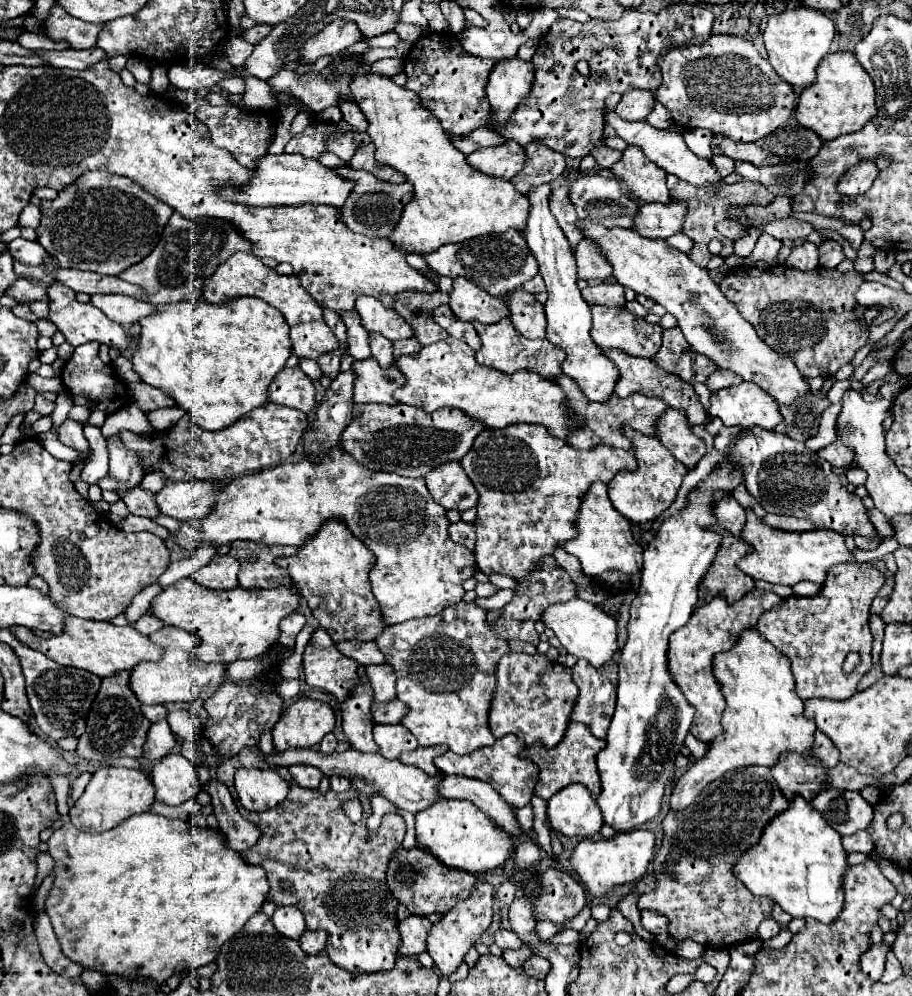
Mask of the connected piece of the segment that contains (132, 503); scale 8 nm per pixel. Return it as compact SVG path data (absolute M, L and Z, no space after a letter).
M139 485L129 489L127 493L121 495L121 501L127 505L131 515L141 515L141 517L157 517L157 505L153 503L153 493L141 489Z

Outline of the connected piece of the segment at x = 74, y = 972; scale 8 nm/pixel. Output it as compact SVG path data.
M43 911L43 913L37 913L37 919L35 919L35 935L37 935L37 943L39 943L39 951L45 959L45 963L59 975L63 977L79 977L83 973L83 969L73 963L71 959L67 959L63 953L61 953L61 947L59 947L59 941L53 933L53 927L51 927L51 919L49 915Z

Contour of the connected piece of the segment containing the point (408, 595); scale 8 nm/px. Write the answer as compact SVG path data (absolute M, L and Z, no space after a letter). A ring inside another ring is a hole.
M333 447L329 457L319 461L319 465L311 465L311 461L301 459L293 465L281 463L261 473L235 477L219 491L217 501L207 517L183 521L179 531L173 533L173 537L177 545L189 553L201 547L201 543L213 543L213 547L221 547L233 541L297 547L305 543L305 539L315 535L327 519L341 519L351 529L351 533L359 541L363 541L365 547L375 555L371 581L373 595L379 603L379 611L385 625L397 625L419 617L433 617L441 613L445 607L459 603L465 595L463 581L473 577L475 557L467 551L467 547L461 547L449 539L449 521L445 517L445 509L433 501L429 489L425 487L425 481L369 471L361 467L341 447Z

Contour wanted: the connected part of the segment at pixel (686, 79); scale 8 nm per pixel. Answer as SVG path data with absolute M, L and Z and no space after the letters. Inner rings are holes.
M711 35L703 45L673 49L669 55L665 55L665 59L661 59L661 71L663 83L655 91L655 99L665 105L671 119L687 131L705 127L713 133L723 133L733 141L749 143L769 135L777 127L783 127L793 113L793 87L773 71L769 61L763 59L749 41L733 35Z

